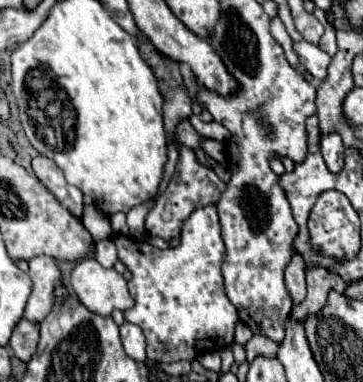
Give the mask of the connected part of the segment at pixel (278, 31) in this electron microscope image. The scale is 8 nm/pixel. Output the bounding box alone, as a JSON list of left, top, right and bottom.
[271,16,315,84]

